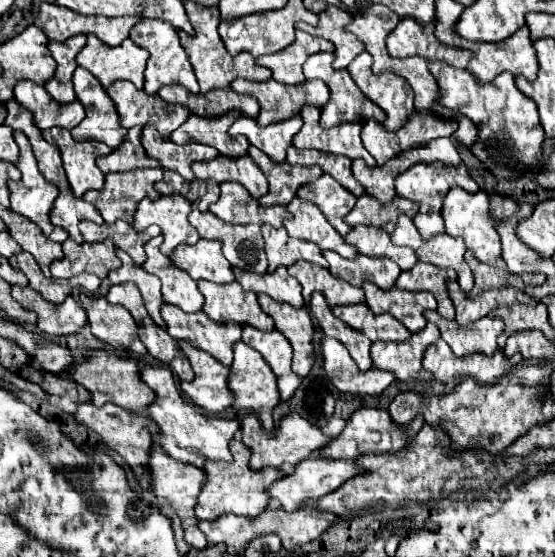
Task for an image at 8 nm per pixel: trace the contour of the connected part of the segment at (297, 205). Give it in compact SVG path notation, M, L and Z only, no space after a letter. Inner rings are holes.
M295 196L287 204L287 210L291 218L285 220L283 226L289 236L315 242L321 250L333 250L343 258L353 260L357 256L357 248L343 240L343 236L327 222L323 212L313 202L305 202Z

